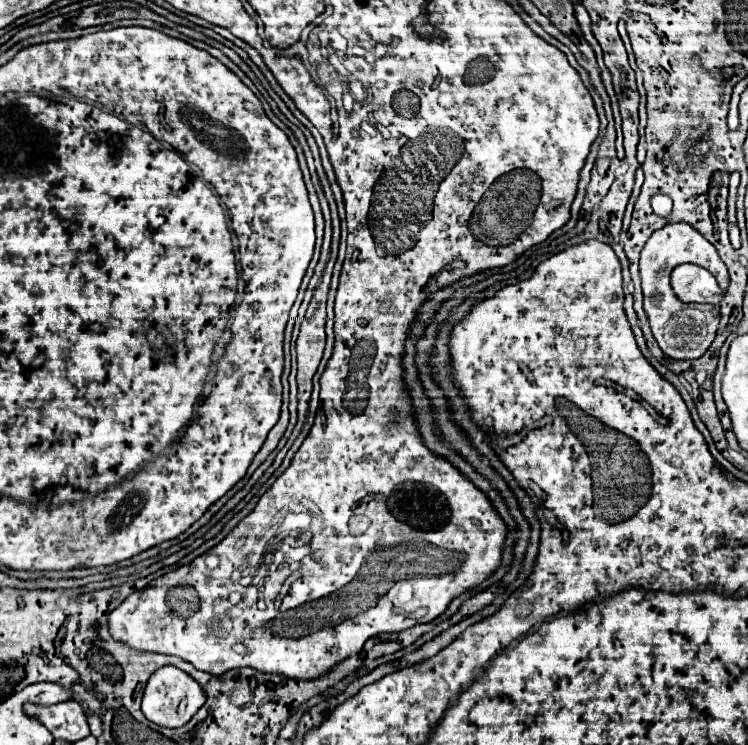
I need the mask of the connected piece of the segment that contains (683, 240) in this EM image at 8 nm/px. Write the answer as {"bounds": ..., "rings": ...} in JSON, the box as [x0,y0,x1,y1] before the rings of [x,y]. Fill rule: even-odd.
{"bounds":[640,224,728,360],"rings":[[[668,224],[656,230],[646,242],[640,256],[640,274],[642,274],[642,290],[644,290],[644,312],[648,314],[652,336],[656,338],[662,352],[674,360],[694,360],[700,358],[716,338],[720,308],[712,304],[684,304],[676,298],[670,286],[672,268],[682,262],[694,262],[708,272],[712,272],[722,290],[728,288],[728,270],[720,260],[716,248],[690,224]]]}

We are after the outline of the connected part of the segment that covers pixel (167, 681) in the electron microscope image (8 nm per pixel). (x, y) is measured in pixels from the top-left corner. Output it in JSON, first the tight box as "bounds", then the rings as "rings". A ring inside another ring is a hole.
{"bounds":[142,666,206,728],"rings":[[[164,666],[164,668],[158,668],[150,676],[150,680],[144,688],[142,712],[150,722],[154,722],[158,726],[179,728],[190,721],[192,716],[204,706],[204,702],[206,702],[206,694],[192,676],[188,676],[186,672],[182,672],[176,666]]]}

